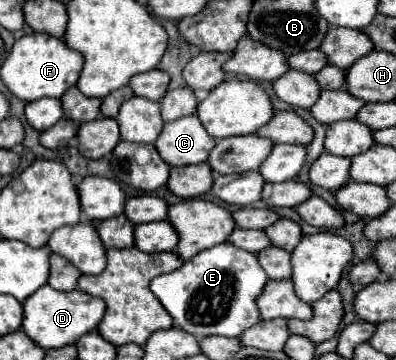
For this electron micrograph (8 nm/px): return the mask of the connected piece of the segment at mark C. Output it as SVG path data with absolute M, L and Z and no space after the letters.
M195 115L165 123L159 139L155 141L155 149L161 159L171 167L203 163L215 139L203 129L201 121Z

